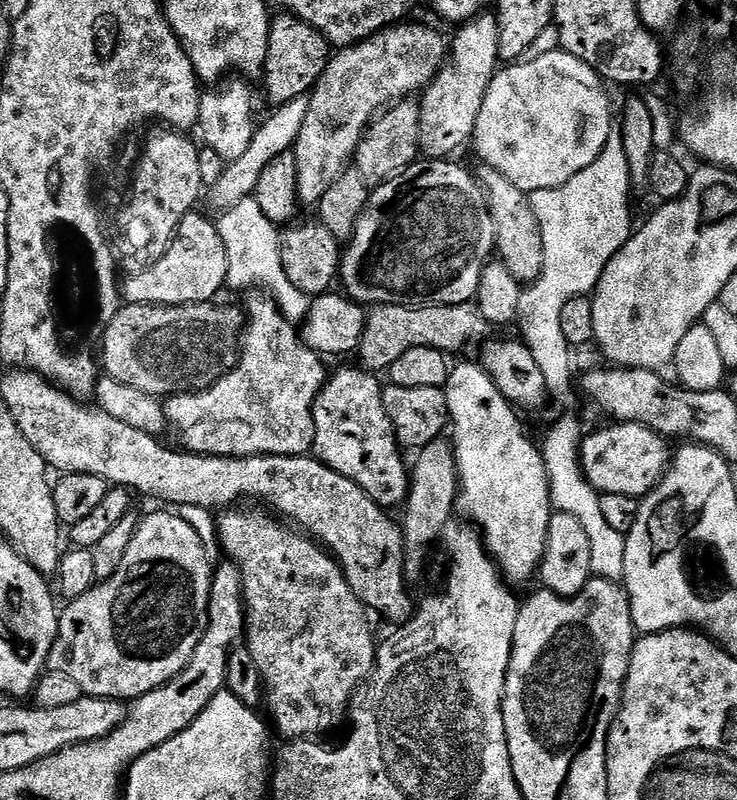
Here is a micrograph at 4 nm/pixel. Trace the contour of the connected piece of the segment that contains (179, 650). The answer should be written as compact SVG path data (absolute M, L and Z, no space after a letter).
M152 512L145 520L141 519L136 525L136 532L130 538L130 546L126 546L126 554L122 558L122 566L114 570L114 574L108 580L101 580L82 598L67 601L60 612L60 625L56 641L48 655L48 668L53 672L70 674L74 682L78 682L81 693L85 696L97 696L100 699L120 700L131 702L140 696L161 688L163 684L169 684L180 671L188 665L190 658L198 650L198 642L202 642L204 632L208 629L208 603L210 602L210 590L212 589L212 573L214 564L208 561L208 552L204 549L204 540L196 533L192 524L187 524L180 516L172 512Z

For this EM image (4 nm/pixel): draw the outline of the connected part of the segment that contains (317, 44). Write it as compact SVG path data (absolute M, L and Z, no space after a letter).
M286 11L271 17L262 81L264 80L264 88L268 91L268 100L272 106L286 104L311 93L328 65L328 48L330 49L330 41L302 18Z

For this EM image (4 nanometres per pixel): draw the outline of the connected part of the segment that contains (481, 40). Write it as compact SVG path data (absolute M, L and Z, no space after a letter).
M484 10L467 23L455 29L456 37L450 40L450 55L446 63L432 79L431 84L423 89L419 97L420 105L420 151L425 157L434 160L452 158L463 144L472 139L473 128L478 120L478 110L482 108L484 95L498 71L500 51L498 50L498 22L491 11Z

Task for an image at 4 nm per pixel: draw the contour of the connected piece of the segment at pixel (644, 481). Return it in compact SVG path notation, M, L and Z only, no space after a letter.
M612 422L609 428L604 428L601 432L589 431L585 435L580 446L580 469L584 476L592 485L596 487L597 492L603 494L626 494L643 498L655 488L660 477L664 475L670 463L670 448L666 445L665 437L660 433L650 430L645 424L629 424L627 422Z

